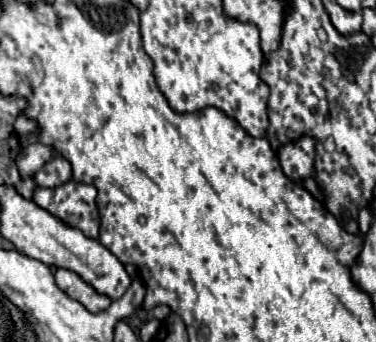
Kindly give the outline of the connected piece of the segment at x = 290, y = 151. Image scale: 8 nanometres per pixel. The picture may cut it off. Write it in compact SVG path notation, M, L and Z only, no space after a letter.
M303 137L295 145L285 145L279 149L279 163L287 177L293 181L313 177L313 157L315 157L315 141L311 137Z

